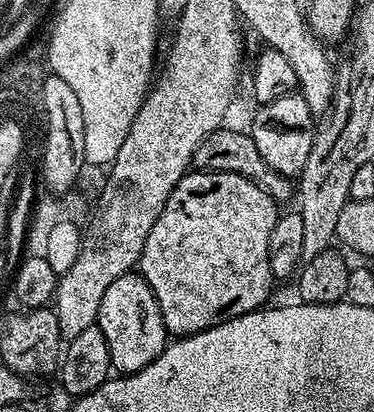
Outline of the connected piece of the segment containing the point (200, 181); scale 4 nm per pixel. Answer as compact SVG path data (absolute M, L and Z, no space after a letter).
M198 170L186 173L179 180L171 196L167 196L167 204L163 204L155 228L151 228L147 235L139 263L139 273L147 280L155 296L163 324L170 335L198 334L215 323L260 310L270 301L269 293L275 279L269 263L269 245L271 228L275 228L278 213L279 203L259 183L238 174Z

